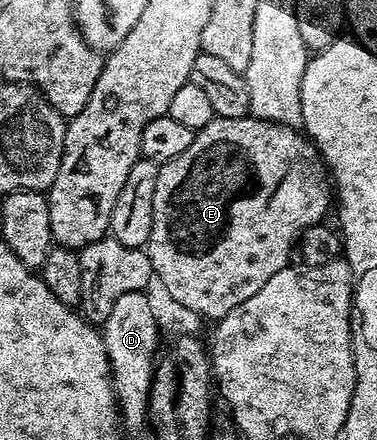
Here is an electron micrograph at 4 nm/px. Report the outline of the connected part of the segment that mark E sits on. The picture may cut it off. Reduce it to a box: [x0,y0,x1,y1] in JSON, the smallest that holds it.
[147,117,334,321]

